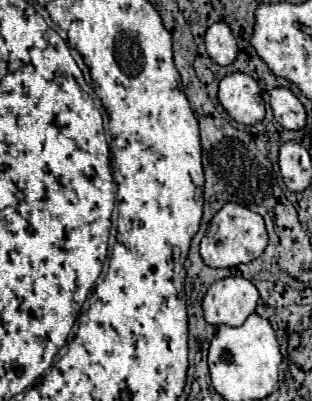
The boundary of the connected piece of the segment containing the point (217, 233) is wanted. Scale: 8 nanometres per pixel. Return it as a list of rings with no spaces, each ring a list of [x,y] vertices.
[[[226,203],[210,221],[206,235],[200,243],[200,257],[208,267],[238,267],[260,257],[268,245],[268,233],[264,219],[258,213],[252,213],[244,205]]]

